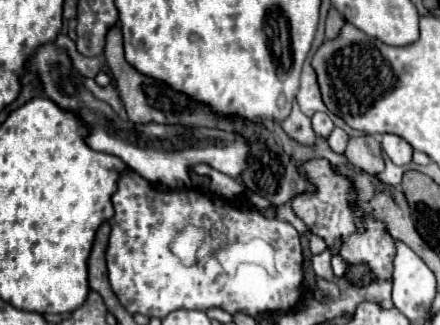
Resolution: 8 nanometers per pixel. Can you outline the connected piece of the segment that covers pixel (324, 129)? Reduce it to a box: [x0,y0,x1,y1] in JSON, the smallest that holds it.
[312,113,334,139]

